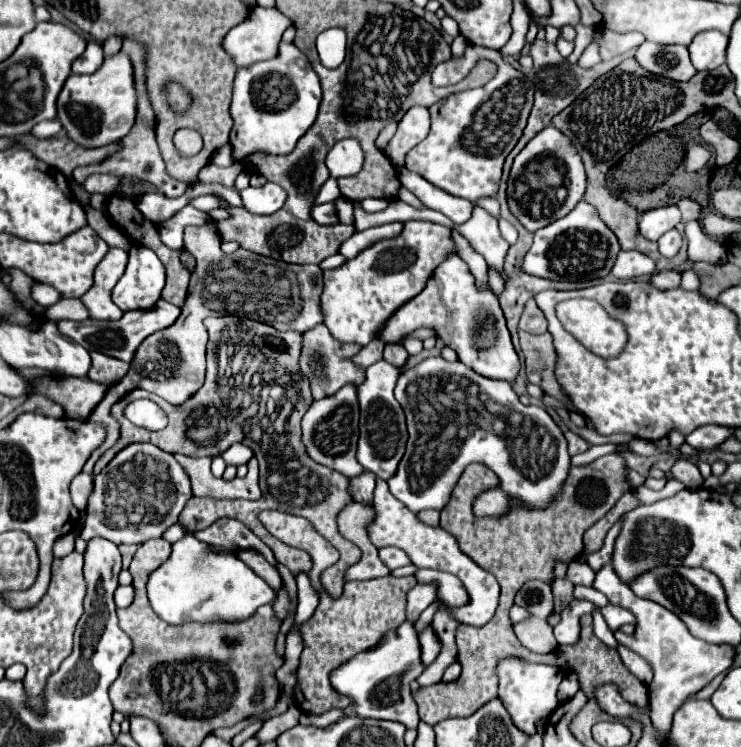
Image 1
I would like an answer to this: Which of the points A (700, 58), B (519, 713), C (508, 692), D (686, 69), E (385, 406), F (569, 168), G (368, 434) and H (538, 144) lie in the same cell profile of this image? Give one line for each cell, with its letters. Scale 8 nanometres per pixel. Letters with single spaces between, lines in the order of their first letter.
A
B C
D
E G
F H

